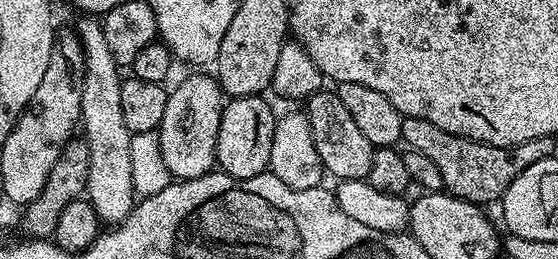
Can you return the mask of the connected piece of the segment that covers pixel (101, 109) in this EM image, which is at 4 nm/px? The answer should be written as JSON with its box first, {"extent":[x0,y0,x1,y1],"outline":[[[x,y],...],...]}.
{"extent":[74,17,134,224],"outline":[[[80,17],[74,24],[84,54],[84,80],[82,81],[82,138],[90,149],[90,177],[86,198],[94,205],[101,224],[121,223],[134,206],[130,165],[132,132],[126,129],[122,117],[121,68],[114,61],[114,53],[106,45],[103,22],[96,17]]]}

